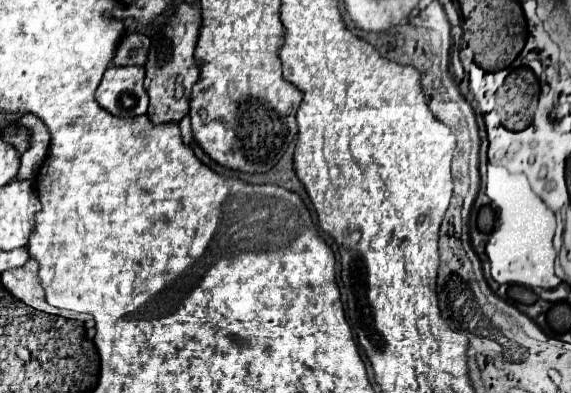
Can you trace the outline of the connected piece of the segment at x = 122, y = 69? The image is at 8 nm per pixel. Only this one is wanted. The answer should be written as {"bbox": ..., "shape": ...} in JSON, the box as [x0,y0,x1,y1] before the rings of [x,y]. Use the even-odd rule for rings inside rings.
{"bbox":[95,66,149,118],"shape":[[[109,66],[95,92],[95,100],[119,118],[145,114],[149,96],[143,88],[143,78],[143,66]]]}

